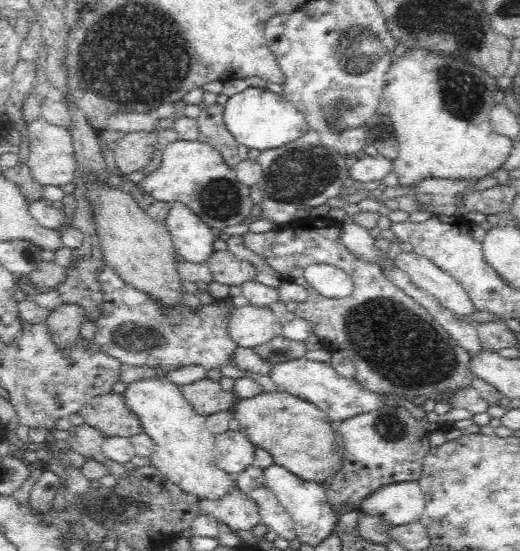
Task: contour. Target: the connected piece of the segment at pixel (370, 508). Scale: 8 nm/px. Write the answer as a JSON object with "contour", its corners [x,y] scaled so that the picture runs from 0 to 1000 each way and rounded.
{"contour":[[[760,875],[719,891],[688,917],[694,931],[731,940],[752,955],[806,946],[817,897],[804,875]]]}

